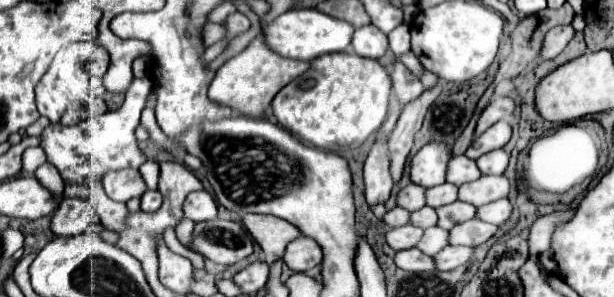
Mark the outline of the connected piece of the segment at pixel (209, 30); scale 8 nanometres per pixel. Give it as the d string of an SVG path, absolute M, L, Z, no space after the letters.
M212 22L204 24L204 28L202 28L204 46L212 46L212 44L216 44L222 38L224 38L224 28L220 24L212 24Z

